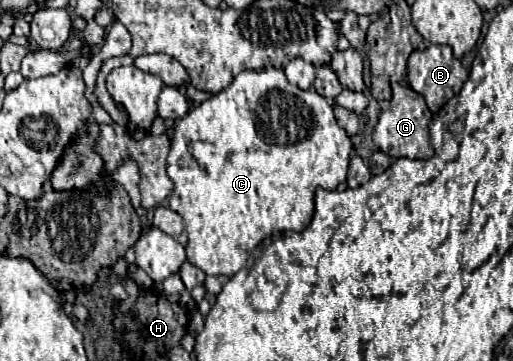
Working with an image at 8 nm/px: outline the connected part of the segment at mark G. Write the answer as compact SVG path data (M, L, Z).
M391 83L393 99L391 107L379 115L379 123L373 131L373 143L389 157L407 157L407 159L431 159L433 147L429 143L429 121L433 113L427 109L425 99L415 93L411 87L403 87L399 83Z

